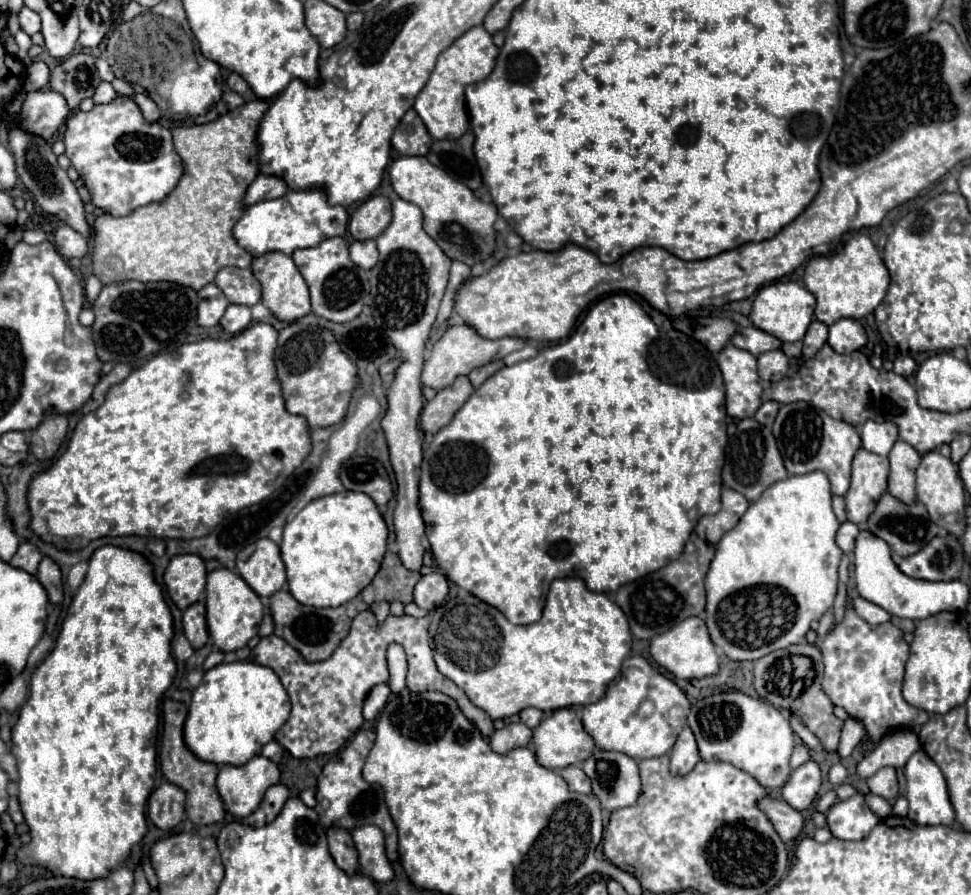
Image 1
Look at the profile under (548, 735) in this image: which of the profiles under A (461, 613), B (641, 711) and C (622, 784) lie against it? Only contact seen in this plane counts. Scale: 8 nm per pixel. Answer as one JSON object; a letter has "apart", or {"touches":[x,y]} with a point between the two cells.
{"A":{"touches":[561,707]},"B":{"touches":[585,729]},"C":{"touches":[587,758]}}

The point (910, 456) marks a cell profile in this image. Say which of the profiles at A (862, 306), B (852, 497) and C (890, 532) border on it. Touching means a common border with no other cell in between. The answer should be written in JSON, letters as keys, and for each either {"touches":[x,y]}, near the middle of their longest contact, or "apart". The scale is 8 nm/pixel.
{"A":"apart","B":{"touches":[888,473]},"C":{"touches":[900,499]}}

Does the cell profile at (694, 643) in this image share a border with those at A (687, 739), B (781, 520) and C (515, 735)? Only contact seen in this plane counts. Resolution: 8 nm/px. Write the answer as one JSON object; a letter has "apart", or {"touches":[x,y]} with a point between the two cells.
{"A":"apart","B":{"touches":[709,636]},"C":"apart"}

